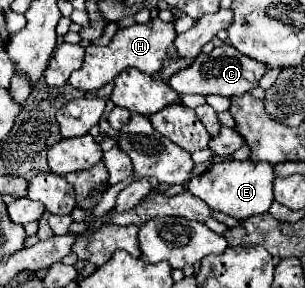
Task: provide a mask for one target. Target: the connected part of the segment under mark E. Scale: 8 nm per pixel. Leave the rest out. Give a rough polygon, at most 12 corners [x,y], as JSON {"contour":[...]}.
{"contour":[[222,161],[186,187],[234,219],[266,213],[272,165]]}

